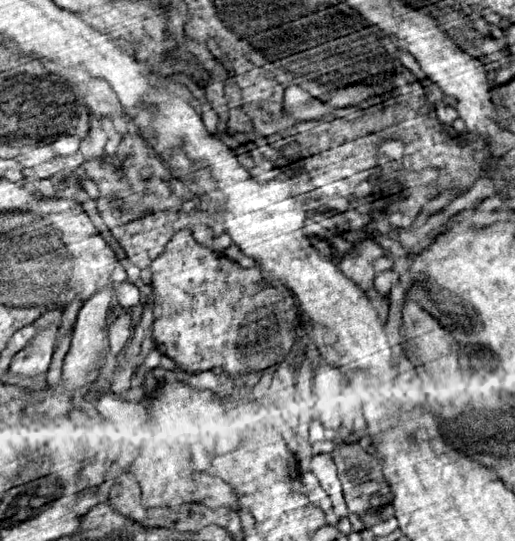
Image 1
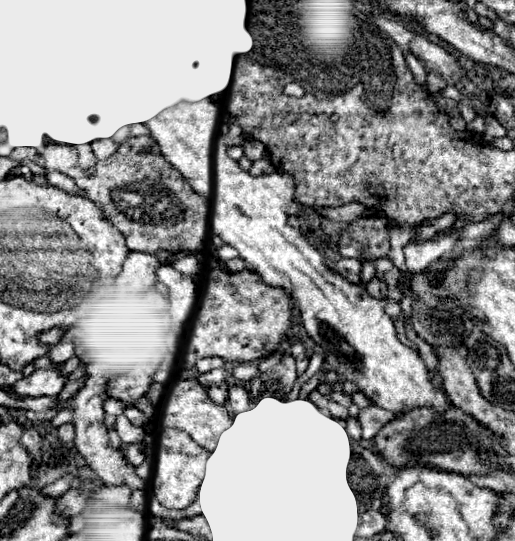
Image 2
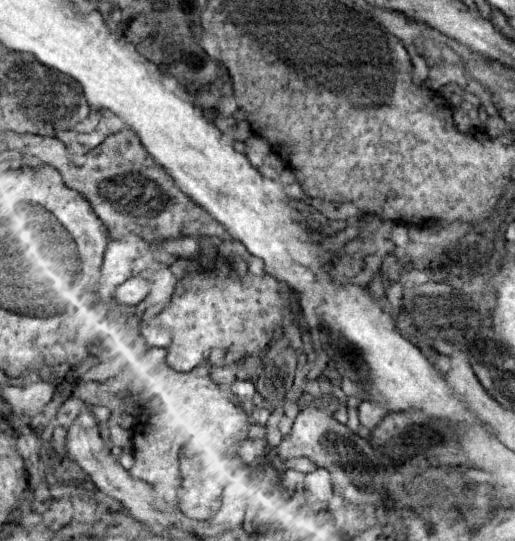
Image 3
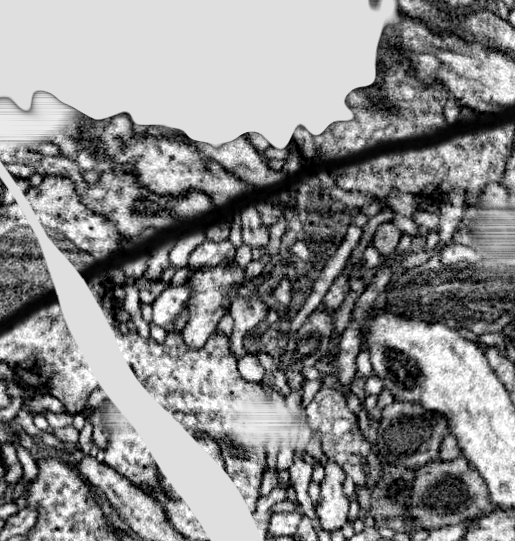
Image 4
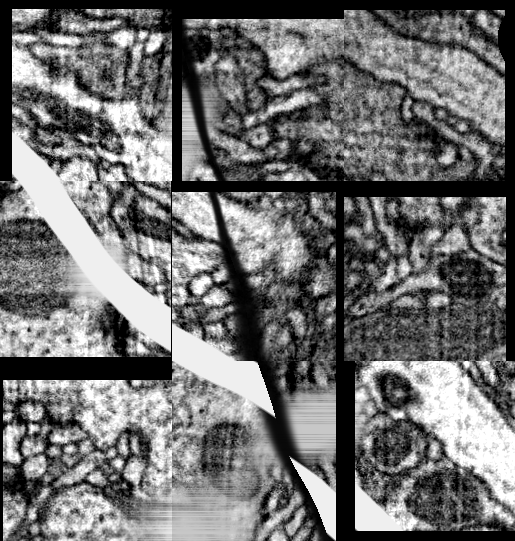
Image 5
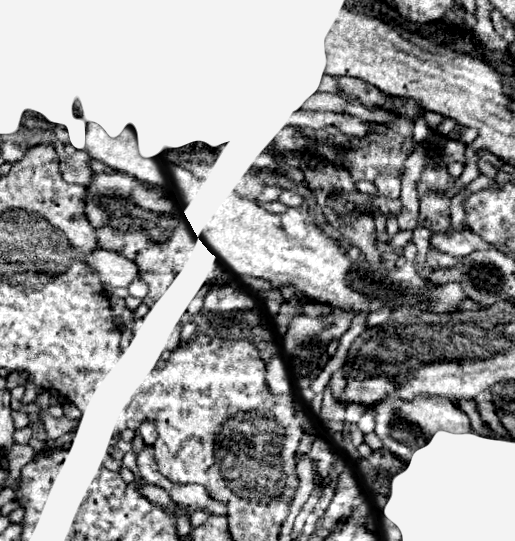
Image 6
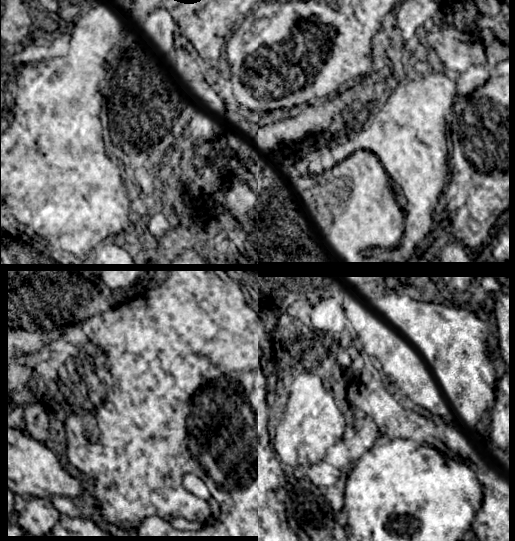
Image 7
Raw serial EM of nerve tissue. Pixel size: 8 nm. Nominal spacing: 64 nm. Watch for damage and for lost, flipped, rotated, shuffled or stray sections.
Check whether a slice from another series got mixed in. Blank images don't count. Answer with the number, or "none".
7

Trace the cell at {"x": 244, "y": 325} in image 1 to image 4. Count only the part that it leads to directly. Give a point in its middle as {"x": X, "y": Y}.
{"x": 212, "y": 293}

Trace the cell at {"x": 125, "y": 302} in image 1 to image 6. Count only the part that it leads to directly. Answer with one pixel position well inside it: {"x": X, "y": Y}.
{"x": 116, "y": 271}

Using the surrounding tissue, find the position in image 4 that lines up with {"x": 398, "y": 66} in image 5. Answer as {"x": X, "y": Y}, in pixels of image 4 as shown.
{"x": 441, "y": 76}

